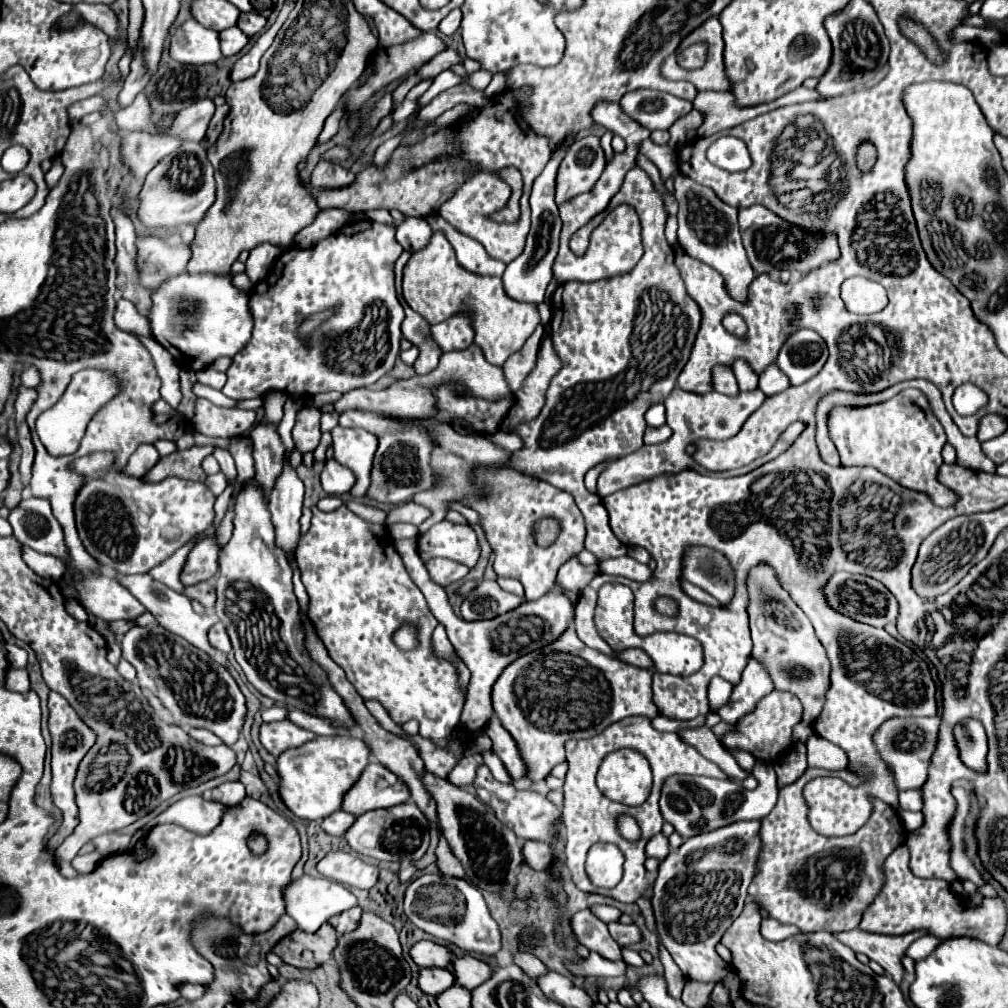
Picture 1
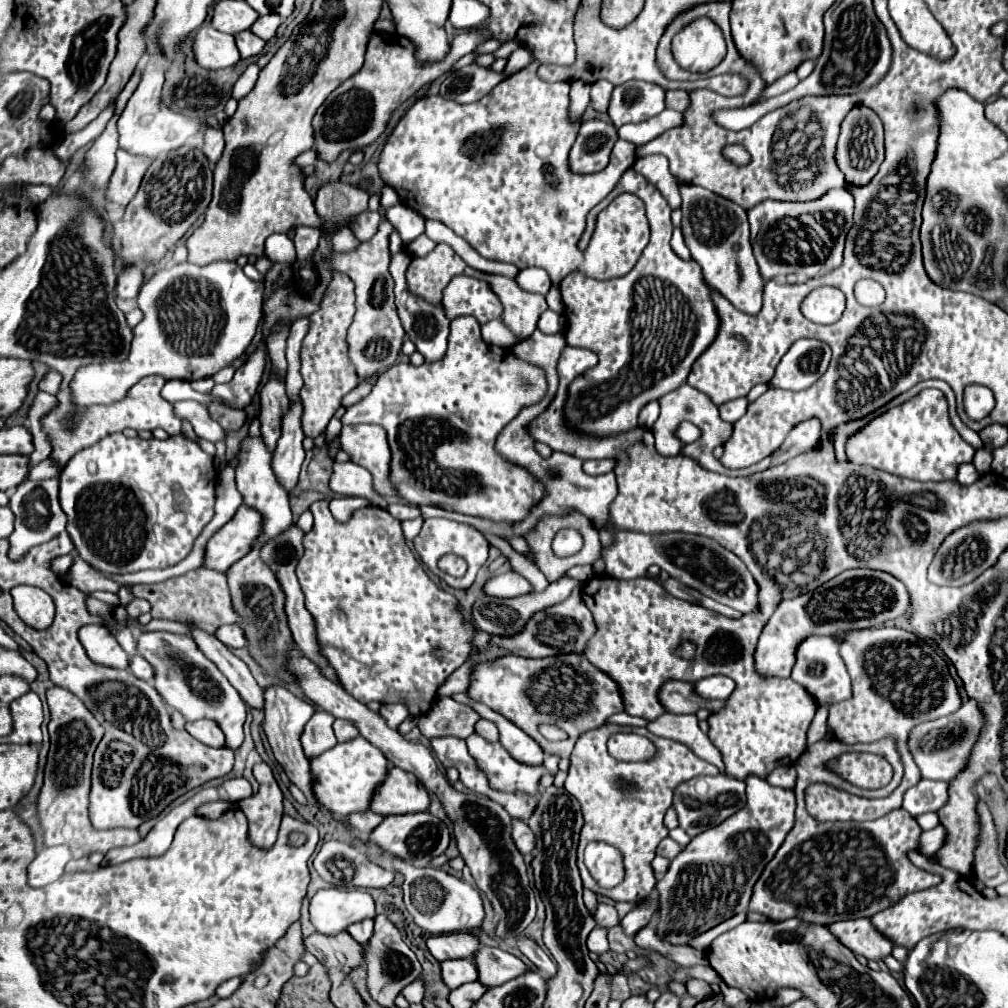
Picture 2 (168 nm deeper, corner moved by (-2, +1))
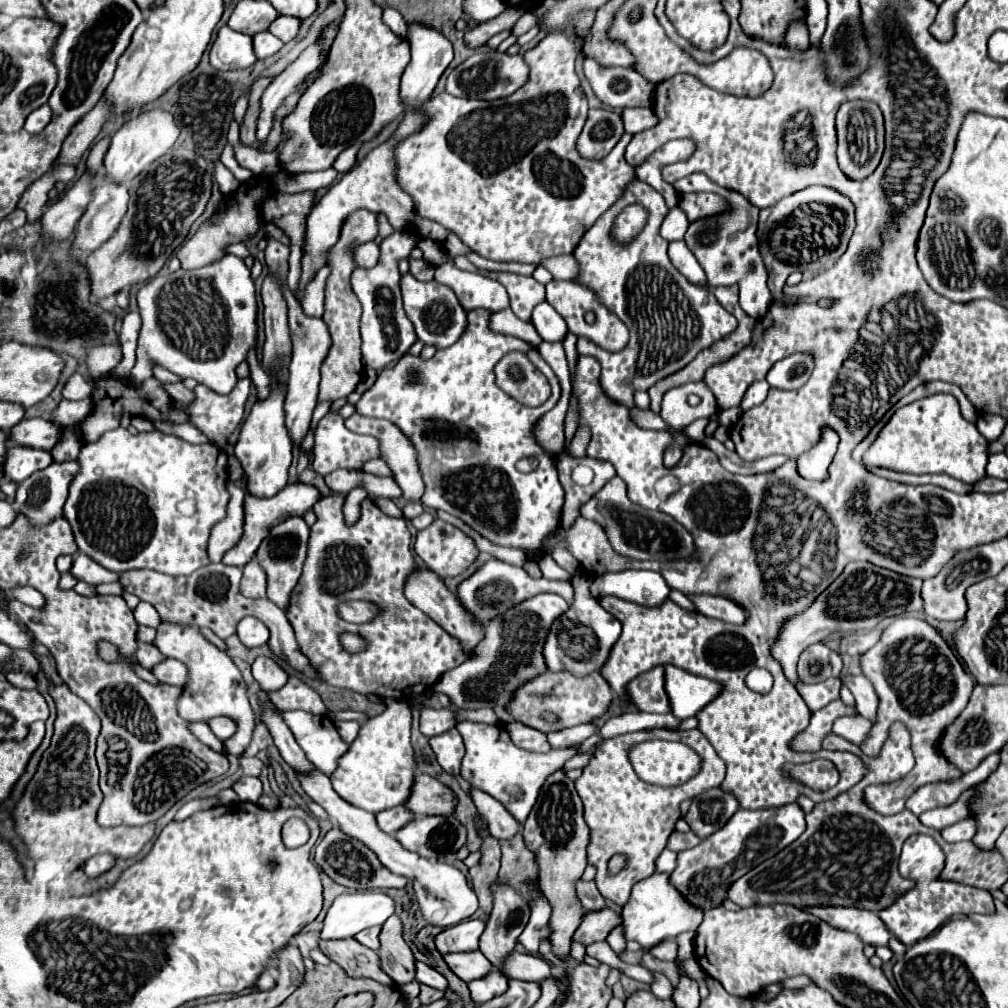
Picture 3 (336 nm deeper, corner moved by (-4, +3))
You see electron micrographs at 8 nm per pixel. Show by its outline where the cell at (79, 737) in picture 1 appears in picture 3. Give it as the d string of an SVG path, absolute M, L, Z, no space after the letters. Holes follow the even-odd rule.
M65 683L51 685L49 695L57 705L55 735L49 749L43 753L35 777L27 785L21 801L13 811L17 833L25 839L33 859L63 859L69 871L81 867L89 855L97 853L109 853L121 859L135 857L153 837L155 823L133 829L105 829L95 821L103 797L95 761L95 743L101 733L101 721L97 713Z

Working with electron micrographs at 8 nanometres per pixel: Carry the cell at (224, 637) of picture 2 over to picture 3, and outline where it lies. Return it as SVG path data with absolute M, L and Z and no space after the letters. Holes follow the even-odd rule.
M245 617L237 625L237 637L239 637L239 641L245 647L259 647L259 645L267 643L269 631L267 631L267 627L259 619Z

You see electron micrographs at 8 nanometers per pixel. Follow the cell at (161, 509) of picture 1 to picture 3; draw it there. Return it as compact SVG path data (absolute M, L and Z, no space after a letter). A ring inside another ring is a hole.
M119 427L113 431L107 431L97 443L89 443L81 449L77 463L81 465L81 471L75 475L73 483L69 485L69 497L65 503L65 519L69 521L73 535L75 535L75 543L79 547L81 553L89 555L93 561L97 561L99 565L107 567L109 571L129 571L129 569L153 569L153 571L161 571L165 575L189 575L193 571L197 571L197 567L203 567L205 563L209 563L207 557L207 539L209 539L209 531L211 527L221 521L225 517L225 507L229 501L229 493L225 489L227 483L227 453L223 449L219 449L213 443L203 443L203 445L193 445L183 441L177 435L167 435L167 433L137 433L131 435L127 429Z

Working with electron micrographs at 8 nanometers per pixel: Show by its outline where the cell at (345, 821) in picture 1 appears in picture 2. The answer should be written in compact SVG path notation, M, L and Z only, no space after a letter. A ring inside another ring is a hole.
M367 811L367 813L355 813L355 815L349 815L347 817L347 823L361 831L361 833L371 833L379 823L383 821L383 815L377 815L373 811Z

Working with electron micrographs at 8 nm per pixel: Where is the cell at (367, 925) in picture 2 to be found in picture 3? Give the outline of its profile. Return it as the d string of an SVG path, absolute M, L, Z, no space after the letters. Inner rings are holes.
M369 927L369 929L361 931L361 933L357 933L355 939L357 939L359 943L363 943L365 947L377 951L377 949L379 949L379 931L381 931L381 927Z

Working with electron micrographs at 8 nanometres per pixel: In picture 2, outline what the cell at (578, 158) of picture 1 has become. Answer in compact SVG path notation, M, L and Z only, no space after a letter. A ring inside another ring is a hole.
M585 119L569 153L571 171L595 173L605 169L617 139L617 129L611 123L601 119Z

